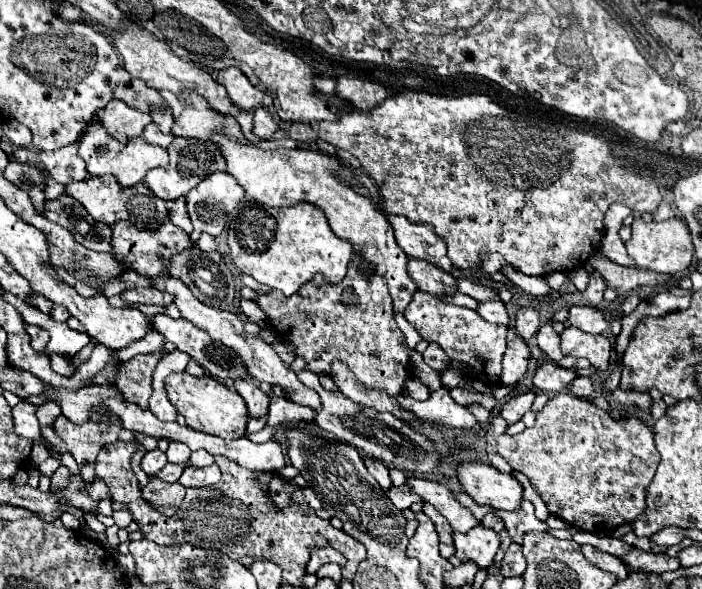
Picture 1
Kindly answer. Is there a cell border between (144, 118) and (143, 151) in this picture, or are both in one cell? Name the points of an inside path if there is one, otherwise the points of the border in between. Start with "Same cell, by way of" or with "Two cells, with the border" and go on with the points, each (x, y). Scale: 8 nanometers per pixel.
Two cells, with the border (95, 120), (101, 122), (101, 124), (111, 134), (120, 137), (120, 139), (142, 136)

